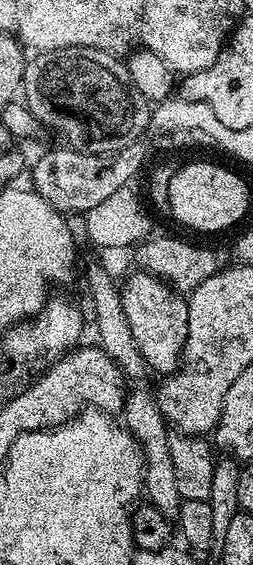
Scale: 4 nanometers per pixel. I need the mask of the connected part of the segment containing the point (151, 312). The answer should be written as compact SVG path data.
M135 270L122 281L121 293L125 318L128 319L129 330L133 342L143 356L146 367L156 368L159 374L170 374L179 367L183 354L183 343L187 337L187 301L176 294L166 283L160 282L151 273Z

